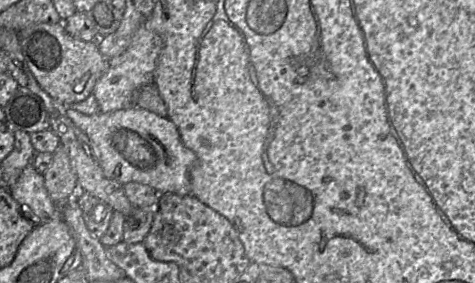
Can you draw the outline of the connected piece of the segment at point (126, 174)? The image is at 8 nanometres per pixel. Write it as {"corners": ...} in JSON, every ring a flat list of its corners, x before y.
{"corners":[[136,106,93,115,85,115,67,107,66,114,90,139,105,177,121,185,129,182,145,184,160,194,173,193,180,196,191,194,189,171,196,161,196,155,183,145,176,125,168,117,160,117]]}

